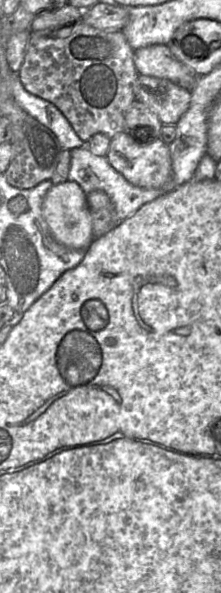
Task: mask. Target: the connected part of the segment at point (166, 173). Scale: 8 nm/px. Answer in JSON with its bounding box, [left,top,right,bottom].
[106,132,172,188]

